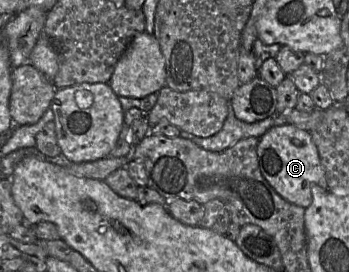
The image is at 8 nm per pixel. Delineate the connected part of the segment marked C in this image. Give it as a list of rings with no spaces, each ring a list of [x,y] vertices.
[[[291,124],[275,125],[259,138],[257,155],[264,178],[290,203],[307,208],[312,203],[313,185],[317,184],[328,189],[325,169],[309,131]]]

